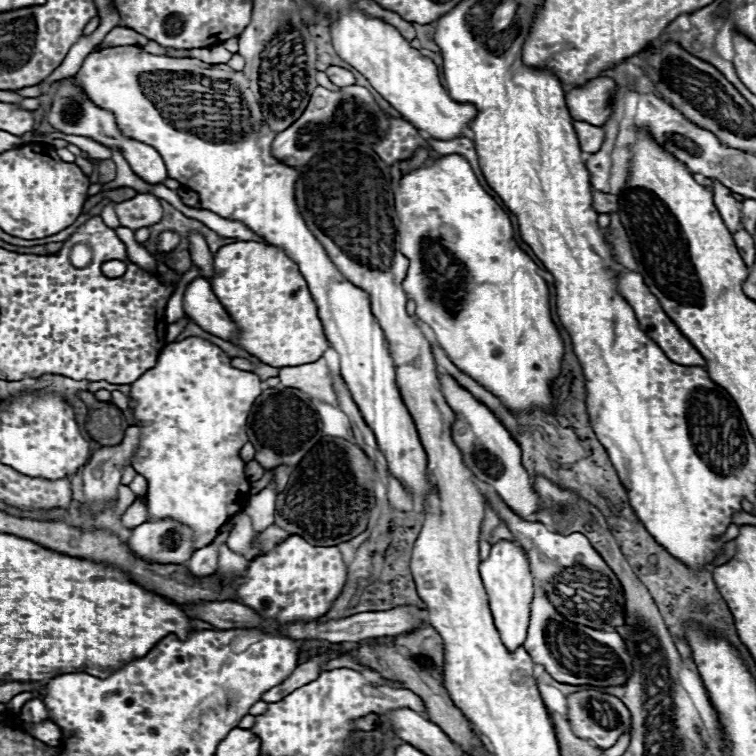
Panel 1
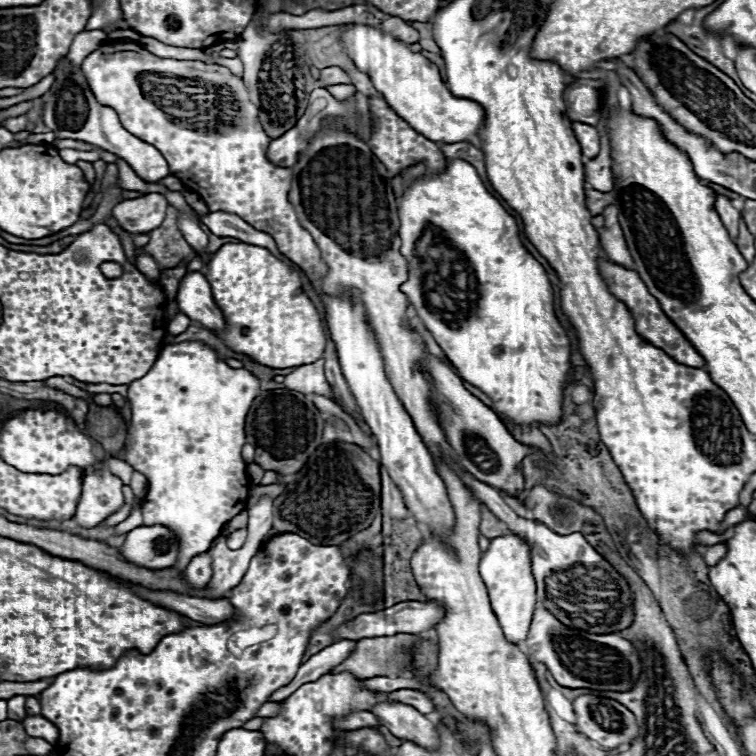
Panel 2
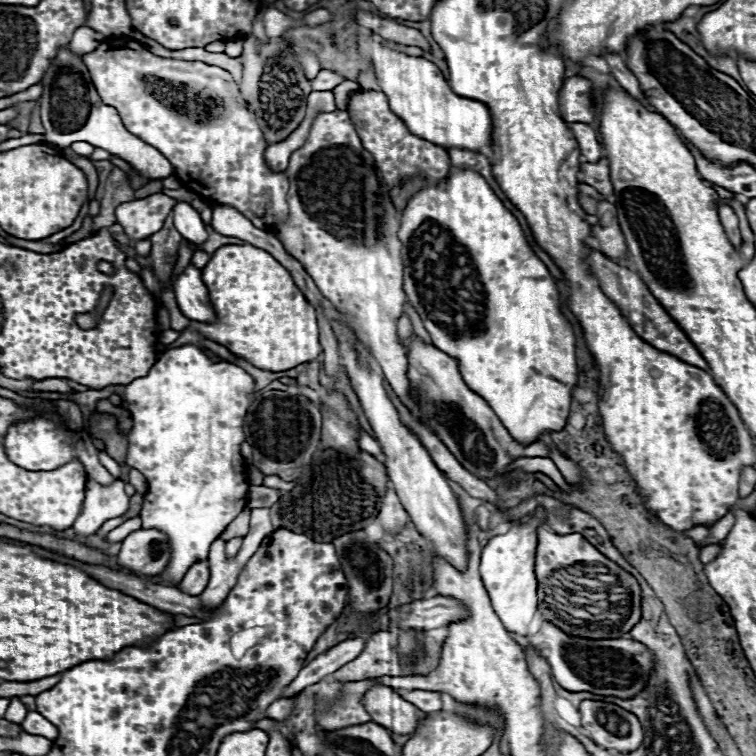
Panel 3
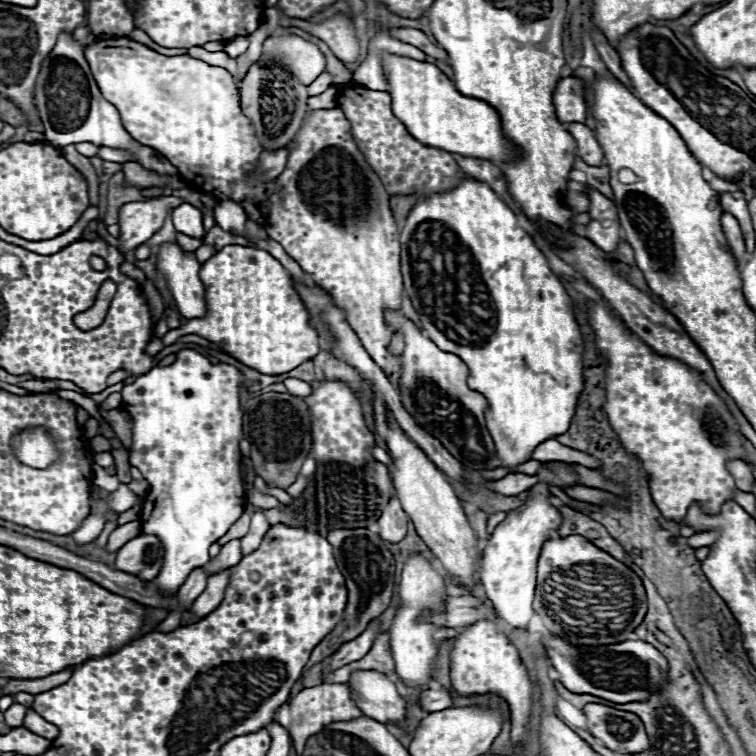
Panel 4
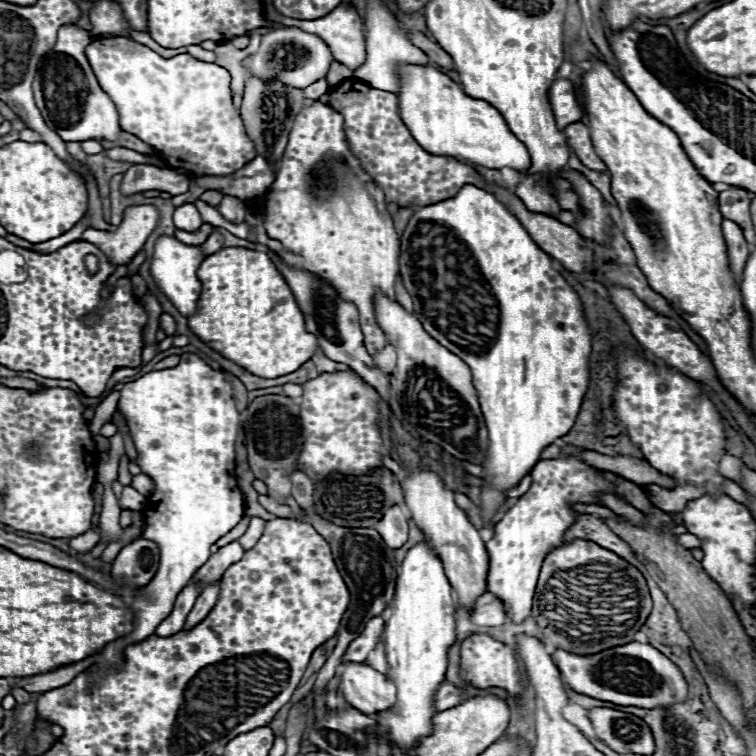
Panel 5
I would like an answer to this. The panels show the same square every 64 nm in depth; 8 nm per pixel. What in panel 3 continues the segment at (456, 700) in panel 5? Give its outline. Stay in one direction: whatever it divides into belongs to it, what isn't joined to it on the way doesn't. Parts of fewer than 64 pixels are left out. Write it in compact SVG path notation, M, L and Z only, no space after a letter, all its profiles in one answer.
M402 690L400 696L408 702L412 702L416 708L420 708L426 714L438 712L442 708L442 698L440 692L426 692L426 690Z

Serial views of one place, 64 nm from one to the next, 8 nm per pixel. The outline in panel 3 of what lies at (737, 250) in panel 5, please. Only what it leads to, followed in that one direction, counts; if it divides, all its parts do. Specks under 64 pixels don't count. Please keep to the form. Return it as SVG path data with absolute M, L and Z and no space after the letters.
M718 202L718 214L720 214L720 222L722 222L722 226L724 226L730 242L732 242L736 248L740 248L740 242L742 242L742 240L740 240L740 230L738 230L738 216L736 216L736 212L734 212L726 202Z

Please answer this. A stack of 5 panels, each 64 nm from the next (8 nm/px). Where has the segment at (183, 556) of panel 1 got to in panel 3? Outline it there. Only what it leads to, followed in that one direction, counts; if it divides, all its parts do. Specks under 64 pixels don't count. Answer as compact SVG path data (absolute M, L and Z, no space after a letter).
M140 528L124 538L118 564L142 576L156 576L168 566L170 552L164 532Z

